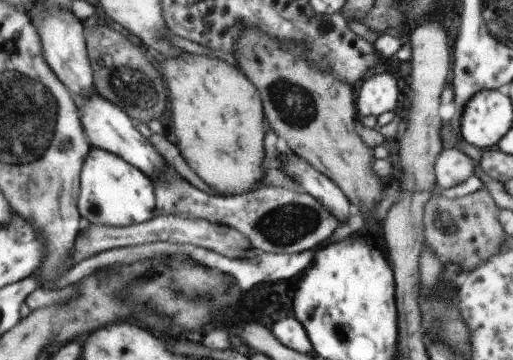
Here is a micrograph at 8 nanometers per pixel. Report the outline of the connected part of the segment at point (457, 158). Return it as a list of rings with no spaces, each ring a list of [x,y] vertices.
[[[442,148],[433,164],[434,183],[439,189],[447,189],[463,183],[477,171],[473,161],[457,148]]]

